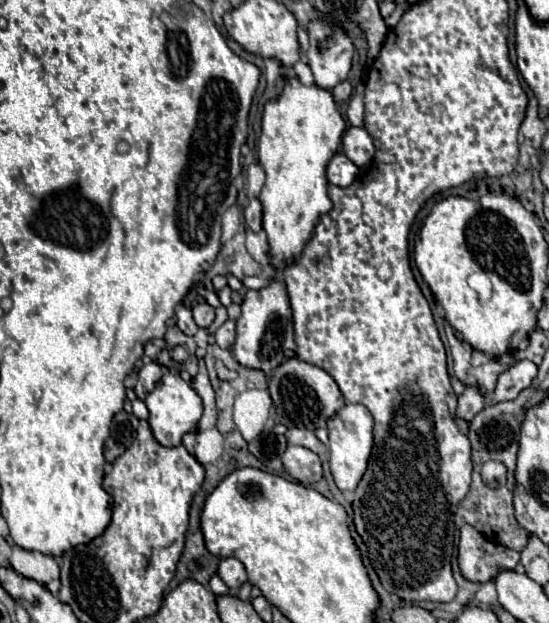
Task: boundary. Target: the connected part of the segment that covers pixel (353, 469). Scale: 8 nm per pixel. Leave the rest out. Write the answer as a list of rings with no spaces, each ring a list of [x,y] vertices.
[[[347,403],[341,411],[337,411],[329,421],[329,467],[335,479],[335,485],[341,491],[355,491],[363,471],[367,469],[371,451],[373,451],[373,419],[371,413],[363,405]]]

